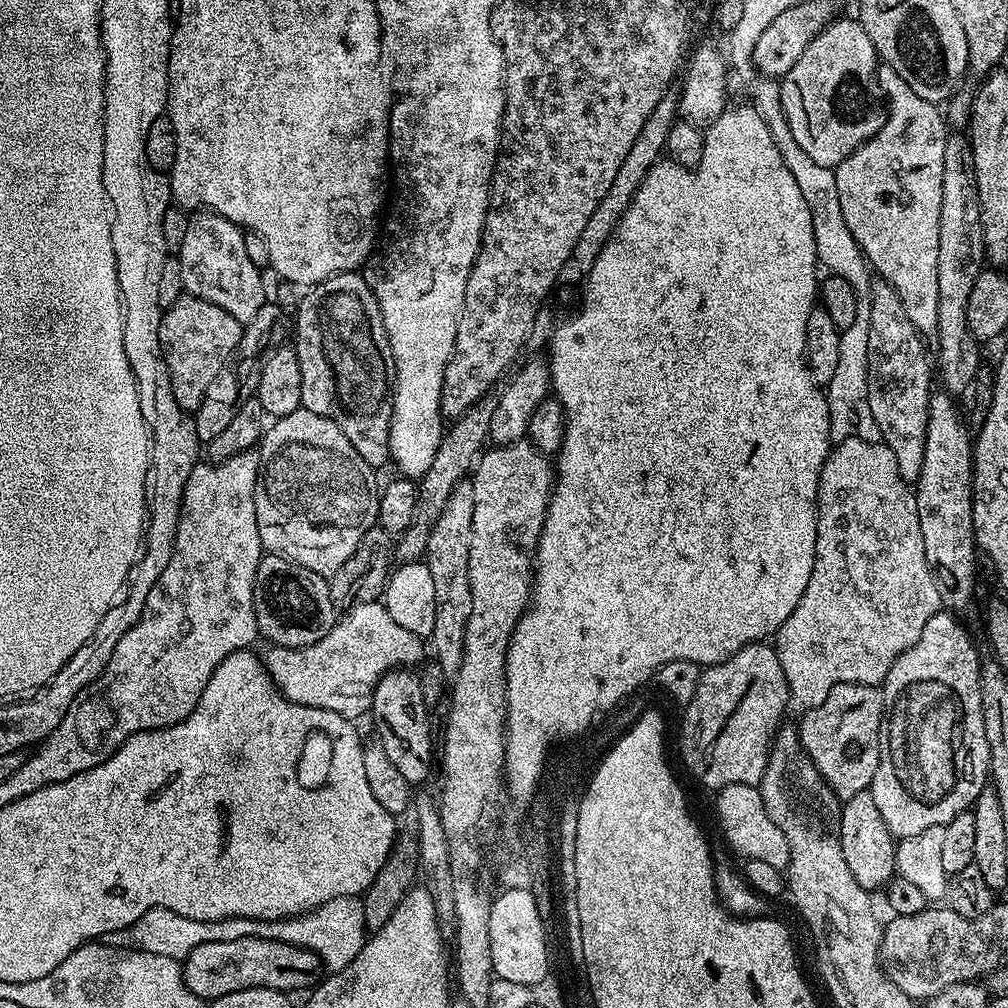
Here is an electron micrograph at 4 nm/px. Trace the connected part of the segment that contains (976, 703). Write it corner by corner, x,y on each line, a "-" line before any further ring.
947,610
936,612
926,622
918,642
896,659
882,685
884,722
880,725
880,761
870,791
882,821
896,838
922,834
930,826
948,824
959,812
969,811
990,776
990,750
986,746
980,693
982,655
971,634
956,620
959,619

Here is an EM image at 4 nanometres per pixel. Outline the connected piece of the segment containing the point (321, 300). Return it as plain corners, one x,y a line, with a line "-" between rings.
356,270
340,272
337,276
332,276
330,279
322,281
321,284
311,285
305,292
308,293
301,298
300,305
296,308
296,340
294,339
296,357
302,370
302,407
314,414
322,414
322,418
330,418
330,422
337,424
342,430
342,434
346,434
346,438
350,438
350,446
354,446
354,450
358,450
358,454
362,454
364,461
372,469
380,470
380,467
384,463
387,465
390,460
388,455
388,439
390,438
390,422
392,421
392,398
390,395
388,337
383,333
384,319
380,313
376,295
373,294
372,287
368,284
367,279

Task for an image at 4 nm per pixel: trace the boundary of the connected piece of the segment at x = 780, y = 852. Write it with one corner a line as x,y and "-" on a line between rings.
735,784
719,789
716,796
716,816
728,844
744,860
766,862
769,866
784,870
788,866
788,847
782,830
767,813
759,787
754,784

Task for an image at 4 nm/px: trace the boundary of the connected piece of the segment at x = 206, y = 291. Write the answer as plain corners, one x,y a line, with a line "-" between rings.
196,210
188,217
189,226
178,253
182,266
184,292
198,296
214,306
222,306
226,314
247,322
266,303
262,269
254,266
246,255
244,232
239,224
211,210

